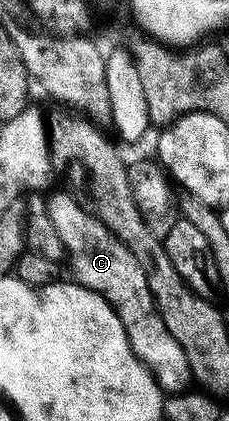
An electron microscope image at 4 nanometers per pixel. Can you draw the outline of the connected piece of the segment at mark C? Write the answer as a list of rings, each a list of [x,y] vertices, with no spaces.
[[[57,192],[54,196],[50,195],[48,201],[51,222],[55,222],[59,238],[63,238],[67,264],[73,267],[73,272],[77,275],[74,276],[76,283],[97,292],[117,312],[131,350],[157,377],[157,385],[162,393],[186,391],[193,380],[187,354],[183,354],[183,346],[179,346],[179,342],[171,338],[163,318],[157,312],[153,295],[147,286],[147,278],[139,262],[135,262],[135,254],[131,254],[131,250],[127,250],[127,246],[123,246],[117,235],[109,231],[92,211],[84,212],[75,197]]]

